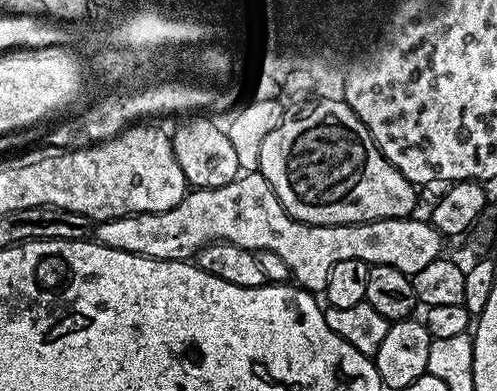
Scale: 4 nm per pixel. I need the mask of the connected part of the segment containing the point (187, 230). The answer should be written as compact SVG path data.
M245 171L231 180L226 186L217 188L192 188L184 193L182 202L165 212L147 212L123 216L113 220L102 220L95 225L94 238L102 246L110 246L110 250L126 250L130 254L149 256L155 260L191 261L201 248L213 244L216 240L234 242L234 246L242 246L254 253L273 252L286 262L291 279L301 288L307 288L313 294L323 293L326 282L330 278L330 270L338 266L338 262L346 262L349 258L358 258L358 262L368 265L381 264L394 266L394 270L402 270L402 274L413 276L418 270L430 266L430 262L441 259L440 252L446 244L445 237L440 235L427 219L416 220L415 215L402 218L382 218L374 222L361 224L307 224L301 220L293 220L278 202L270 182L258 171Z

